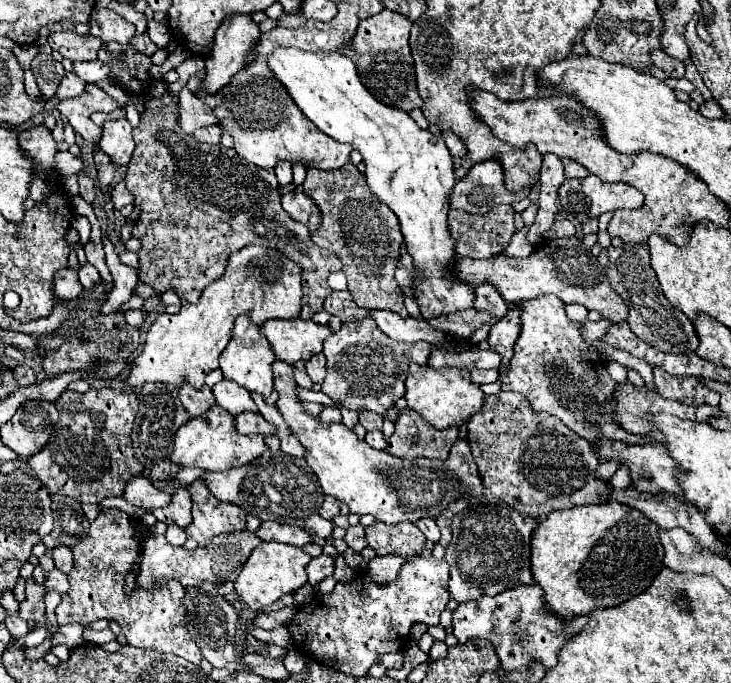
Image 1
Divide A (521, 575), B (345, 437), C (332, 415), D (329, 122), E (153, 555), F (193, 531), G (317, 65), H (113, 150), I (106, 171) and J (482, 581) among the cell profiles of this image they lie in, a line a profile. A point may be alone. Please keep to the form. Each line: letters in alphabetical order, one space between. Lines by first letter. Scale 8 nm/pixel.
A J
B
C
D G
E
F
H
I

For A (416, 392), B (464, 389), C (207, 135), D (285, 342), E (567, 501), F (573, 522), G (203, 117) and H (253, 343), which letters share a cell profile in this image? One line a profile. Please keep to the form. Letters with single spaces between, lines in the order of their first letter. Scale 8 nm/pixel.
A B
C
D
E
F
G
H

